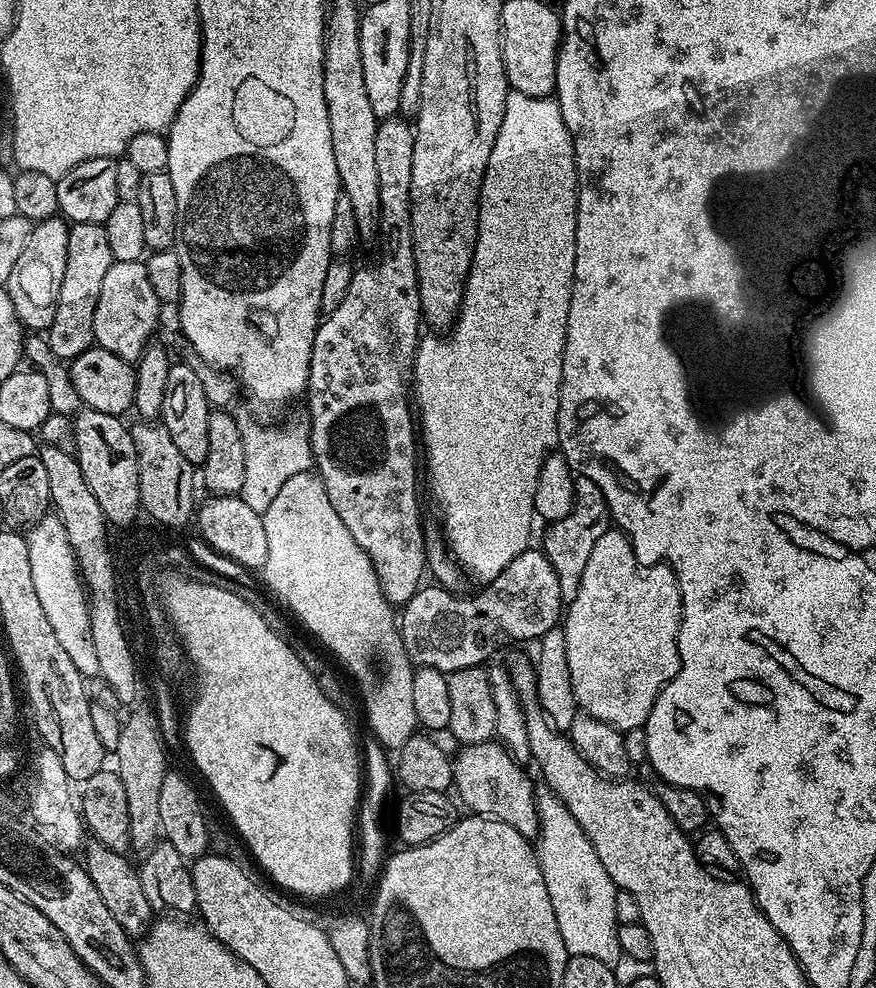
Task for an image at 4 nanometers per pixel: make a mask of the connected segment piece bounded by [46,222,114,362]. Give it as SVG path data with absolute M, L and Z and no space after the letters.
M82 222L72 224L66 238L66 274L62 278L62 290L58 290L58 310L54 310L54 322L46 330L48 350L57 361L71 362L78 354L93 347L94 310L98 307L98 293L102 281L113 263L110 241L106 239L103 224Z

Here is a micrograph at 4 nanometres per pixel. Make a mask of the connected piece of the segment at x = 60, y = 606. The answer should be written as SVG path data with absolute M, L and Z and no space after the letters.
M49 514L32 525L26 539L30 554L30 578L34 578L34 594L38 594L38 603L42 605L42 611L46 613L46 619L49 620L54 635L58 637L62 650L66 650L66 658L74 662L81 677L99 677L97 651L94 650L94 638L91 637L89 597L81 580L66 527L58 515Z

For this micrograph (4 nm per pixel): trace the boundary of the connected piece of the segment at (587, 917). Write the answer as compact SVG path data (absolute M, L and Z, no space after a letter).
M551 790L541 791L536 797L536 805L540 819L540 831L534 840L536 857L542 870L542 882L546 882L546 894L550 894L550 906L554 906L554 918L558 918L558 934L562 934L568 955L598 958L598 962L615 966L622 954L614 914L614 898L618 891L616 884L610 874L606 874L594 846L590 846L586 830L578 826L578 818L566 810L564 803Z

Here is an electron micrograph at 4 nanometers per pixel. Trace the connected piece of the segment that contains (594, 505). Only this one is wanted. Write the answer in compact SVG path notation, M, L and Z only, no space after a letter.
M577 475L573 492L576 495L573 498L573 508L560 521L549 523L544 528L546 530L544 532L544 544L542 543L542 550L546 554L550 566L554 566L554 574L558 574L558 586L562 589L562 598L566 602L572 600L578 594L582 582L582 570L586 570L586 562L590 558L590 553L594 550L594 542L598 542L598 538L602 538L602 534L609 531L610 528L608 503L602 494L602 490L598 490L598 486L594 481L585 476Z

